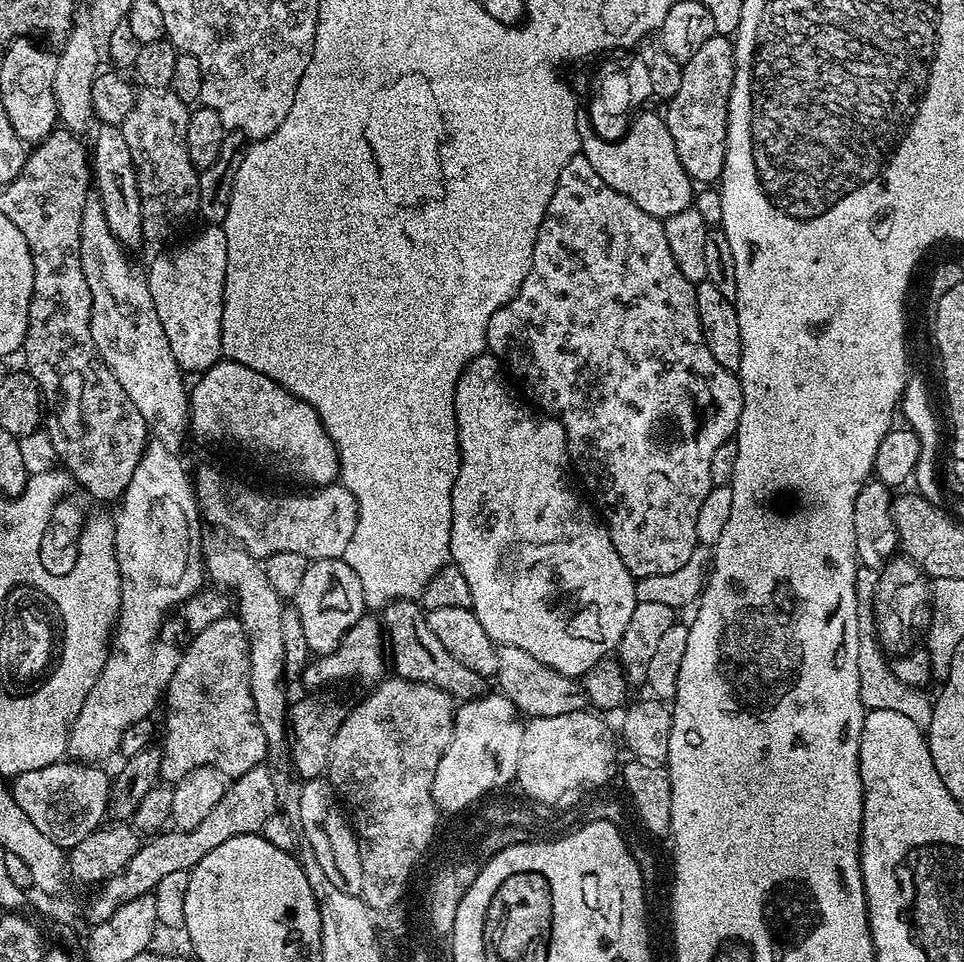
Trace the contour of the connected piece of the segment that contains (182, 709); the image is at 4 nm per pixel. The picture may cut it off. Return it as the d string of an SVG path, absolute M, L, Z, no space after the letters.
M229 614L218 618L218 622L210 622L210 626L206 626L202 631L195 633L191 637L192 641L188 644L188 649L185 647L180 653L180 661L174 670L174 674L168 683L168 691L162 697L164 708L164 728L162 724L162 736L164 732L164 744L162 743L162 766L160 767L160 775L165 781L179 782L184 780L191 772L199 768L217 768L223 772L225 777L235 778L246 774L248 770L254 770L261 767L265 763L267 753L267 743L265 742L262 730L257 727L255 718L255 706L251 698L251 688L248 685L248 642L247 635L244 633L243 626L240 624L240 619L236 614Z

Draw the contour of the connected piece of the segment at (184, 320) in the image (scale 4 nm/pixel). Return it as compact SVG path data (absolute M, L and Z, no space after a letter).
M204 226L201 227L201 232L197 234L197 236L192 236L189 238L185 244L176 244L173 243L171 246L173 248L168 248L165 252L160 252L156 257L152 260L152 265L146 269L146 275L148 277L148 289L150 290L150 298L154 298L154 310L158 310L158 322L162 322L162 330L166 330L166 342L170 342L170 351L174 354L174 362L178 362L178 366L180 367L181 372L185 374L199 374L201 372L205 372L206 370L210 370L218 361L222 359L222 353L220 351L220 347L222 346L222 306L224 305L224 287L226 286L226 234L224 233L223 227L220 226Z

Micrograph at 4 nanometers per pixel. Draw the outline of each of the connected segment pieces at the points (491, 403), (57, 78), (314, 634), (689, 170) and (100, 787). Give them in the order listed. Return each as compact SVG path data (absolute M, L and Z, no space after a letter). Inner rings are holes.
M485 354L474 357L462 370L456 383L454 410L458 426L460 465L458 466L458 478L454 478L454 490L452 491L450 560L466 576L470 593L473 594L471 609L475 612L478 622L482 622L482 630L486 630L486 634L491 636L497 645L518 646L518 650L526 650L530 654L534 654L534 658L538 658L538 662L542 662L567 676L580 678L601 659L617 651L622 638L622 630L626 630L626 622L630 622L630 614L634 614L637 606L636 580L632 571L622 562L618 550L614 550L614 542L610 538L607 527L601 523L597 513L591 507L588 509L580 501L581 493L579 491L576 493L572 489L571 482L568 481L570 461L568 458L568 439L564 433L564 428L553 416L533 410L519 395L516 397L503 384L503 380L506 380L506 372L500 361L491 354Z
M81 6L75 9L72 29L68 32L68 39L59 49L56 61L58 70L54 70L54 98L59 123L73 134L84 134L88 123L93 123L94 120L92 87L102 64L102 58L94 46L94 29L90 27L90 14L87 7Z
M342 558L311 561L302 578L302 586L298 586L294 606L298 610L298 618L302 618L308 651L316 656L325 656L334 651L341 638L366 614L362 582L358 582L358 574L354 574Z
M714 35L695 52L694 58L683 61L682 83L678 85L678 94L667 101L662 115L670 130L670 138L674 138L674 150L678 150L678 162L682 162L682 170L697 185L712 186L717 183L726 162L726 134L728 133L728 103L730 90L734 86L734 44L727 36Z
M83 762L51 764L42 766L42 770L30 770L15 777L10 787L26 818L30 818L30 822L34 822L34 826L38 826L38 830L50 838L50 842L67 850L105 823L110 776L100 768L103 767L89 766Z

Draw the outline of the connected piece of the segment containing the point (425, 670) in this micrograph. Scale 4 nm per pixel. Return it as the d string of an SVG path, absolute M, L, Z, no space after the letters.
M392 600L382 609L382 632L390 649L390 668L395 675L410 682L422 682L442 690L453 701L471 700L477 695L480 680L477 669L458 662L438 637L430 630L430 622L423 607L416 600Z

